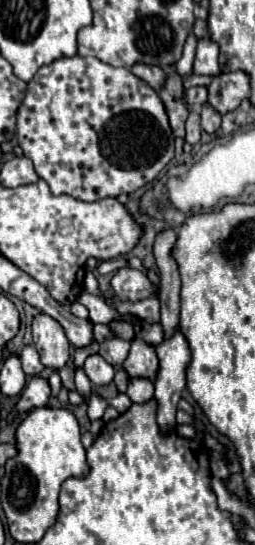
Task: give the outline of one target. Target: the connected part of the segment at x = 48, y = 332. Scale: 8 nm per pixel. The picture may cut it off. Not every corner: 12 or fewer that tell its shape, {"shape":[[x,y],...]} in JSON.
{"shape":[[35,314],[33,342],[47,368],[63,368],[69,340],[49,314]]}

